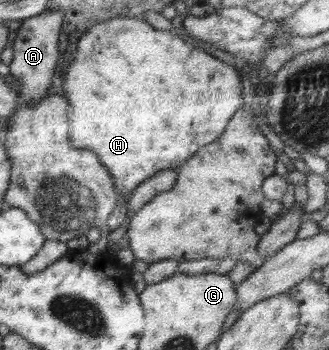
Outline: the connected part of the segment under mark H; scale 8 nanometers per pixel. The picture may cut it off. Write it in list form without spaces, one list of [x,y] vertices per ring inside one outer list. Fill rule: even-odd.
[[[145,18],[94,23],[81,36],[61,86],[63,96],[69,104],[74,104],[69,106],[72,108],[70,140],[74,148],[86,148],[98,154],[121,194],[131,194],[141,182],[161,170],[177,170],[198,148],[214,142],[244,103],[241,78],[235,67],[194,47],[172,31],[152,27]]]

